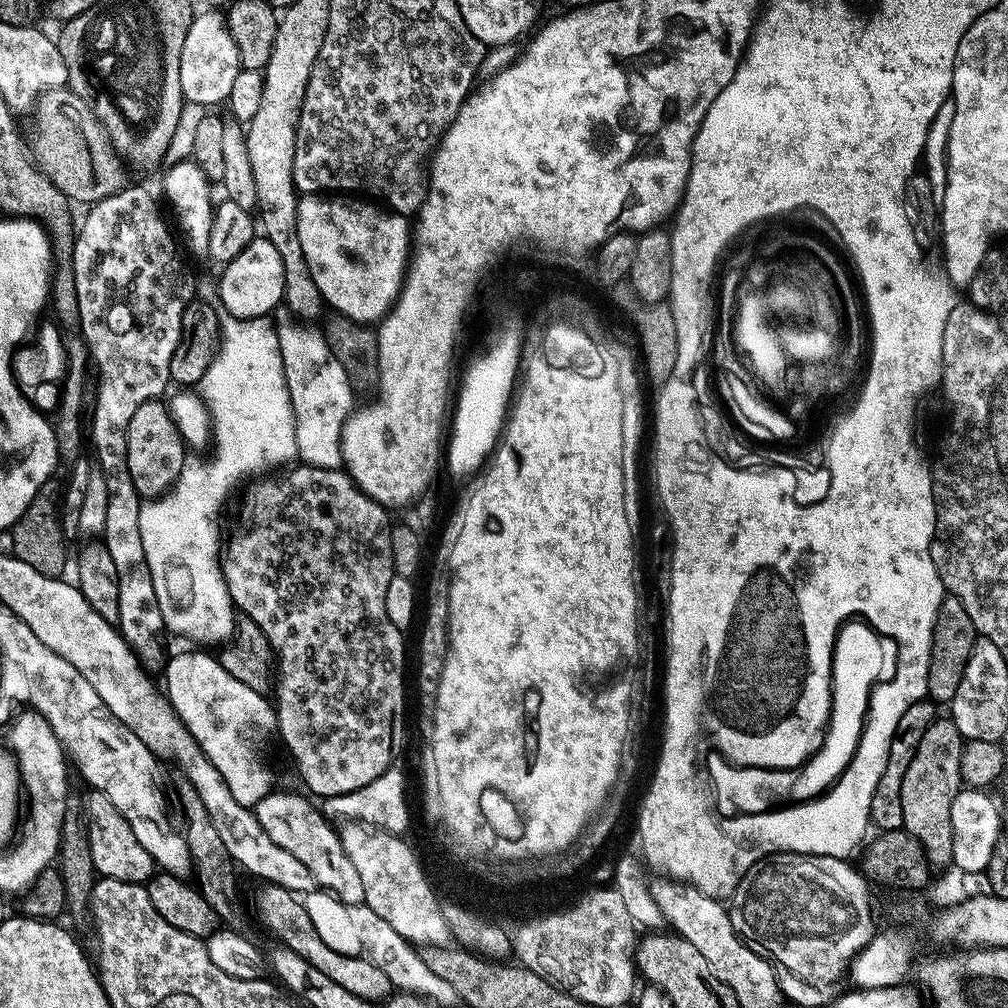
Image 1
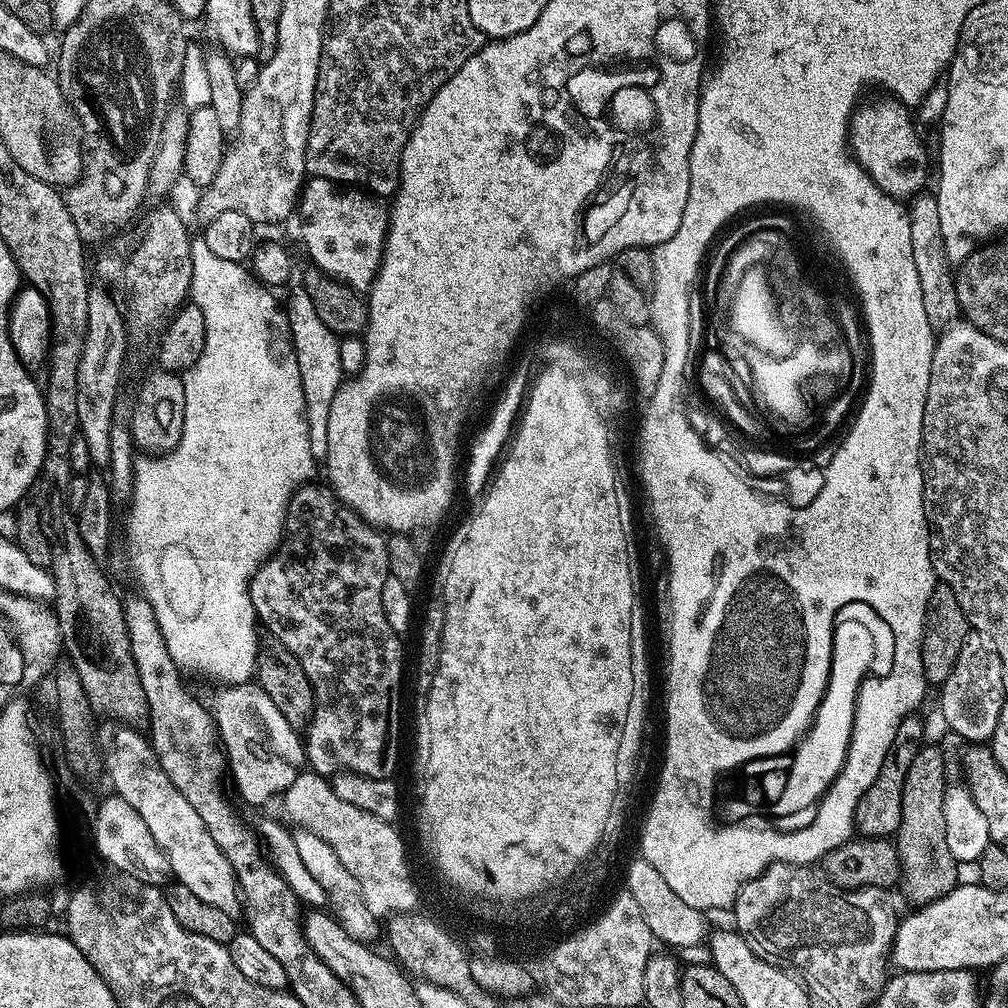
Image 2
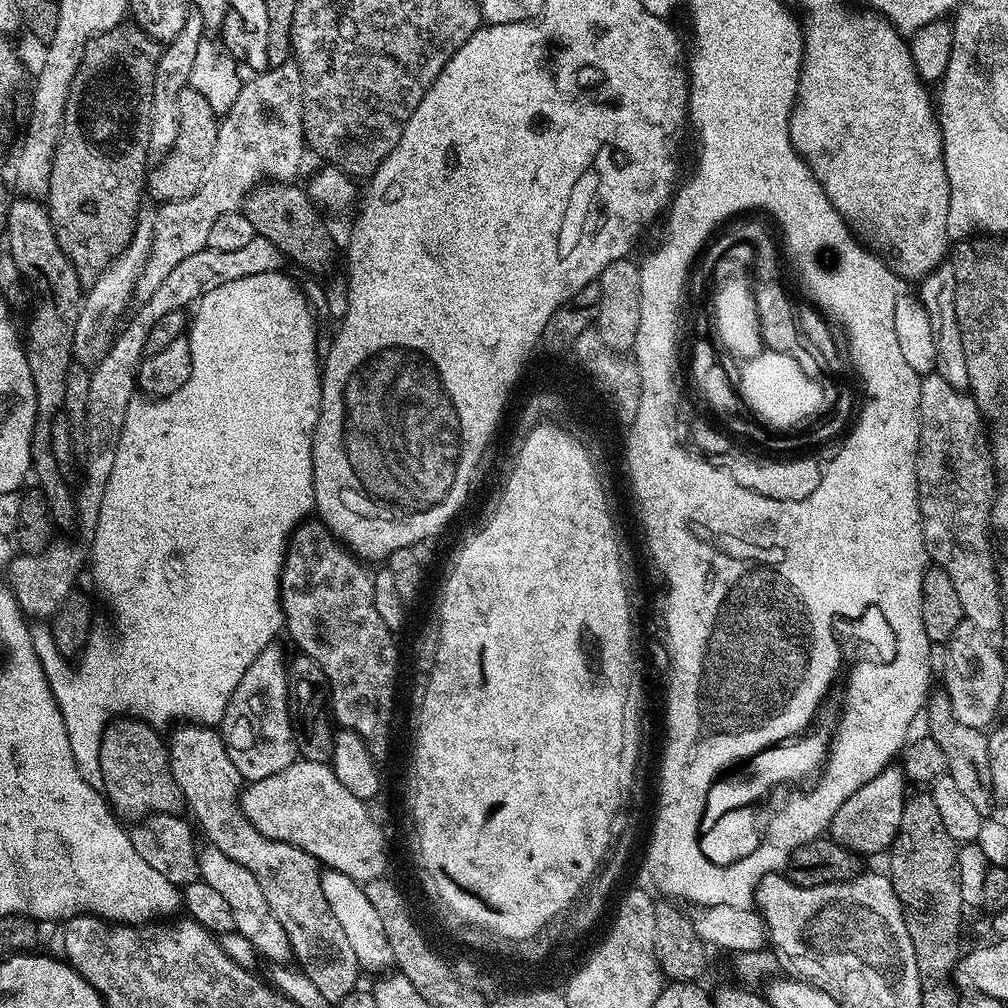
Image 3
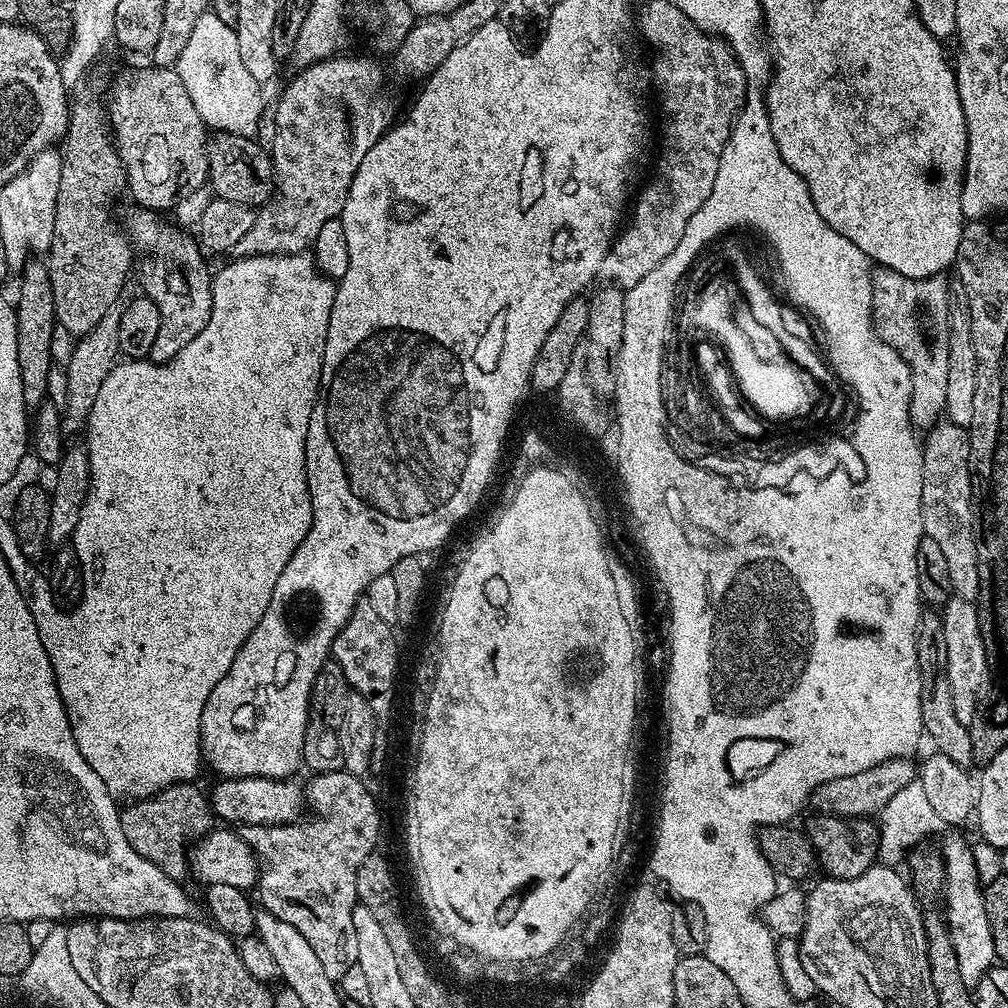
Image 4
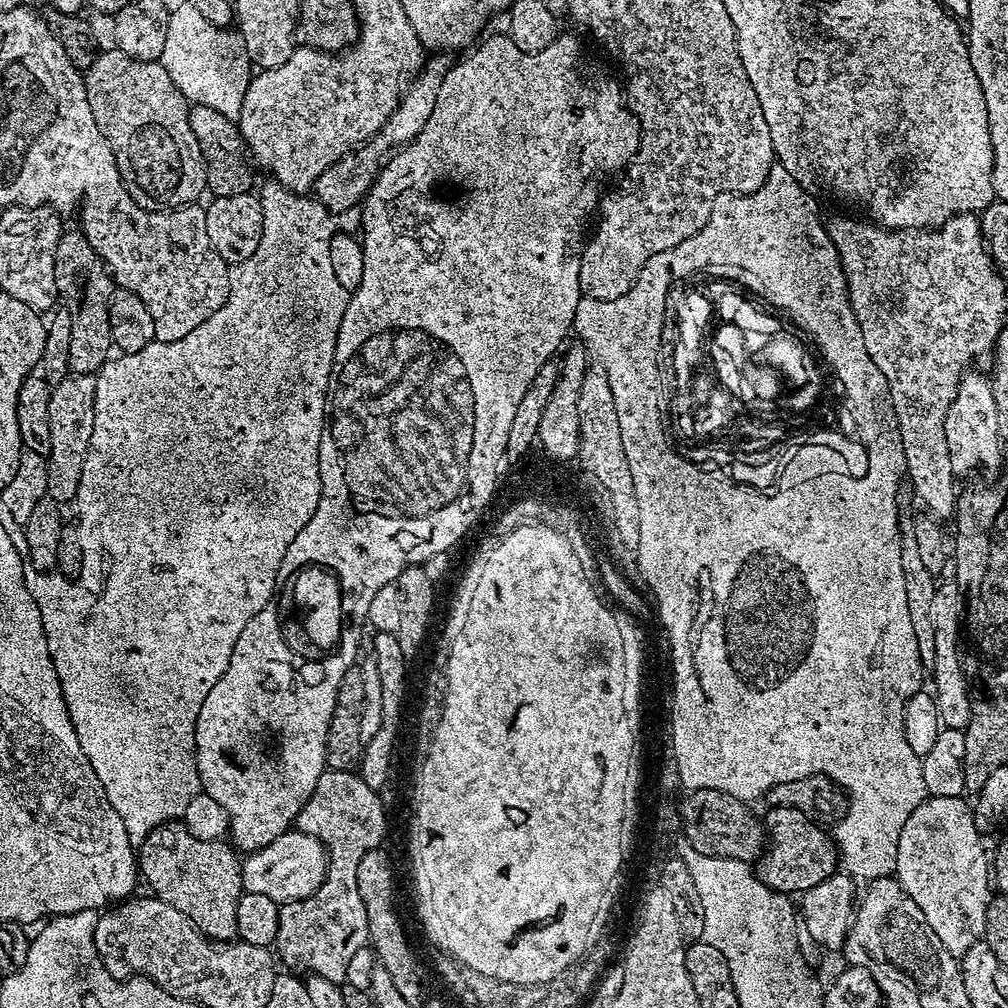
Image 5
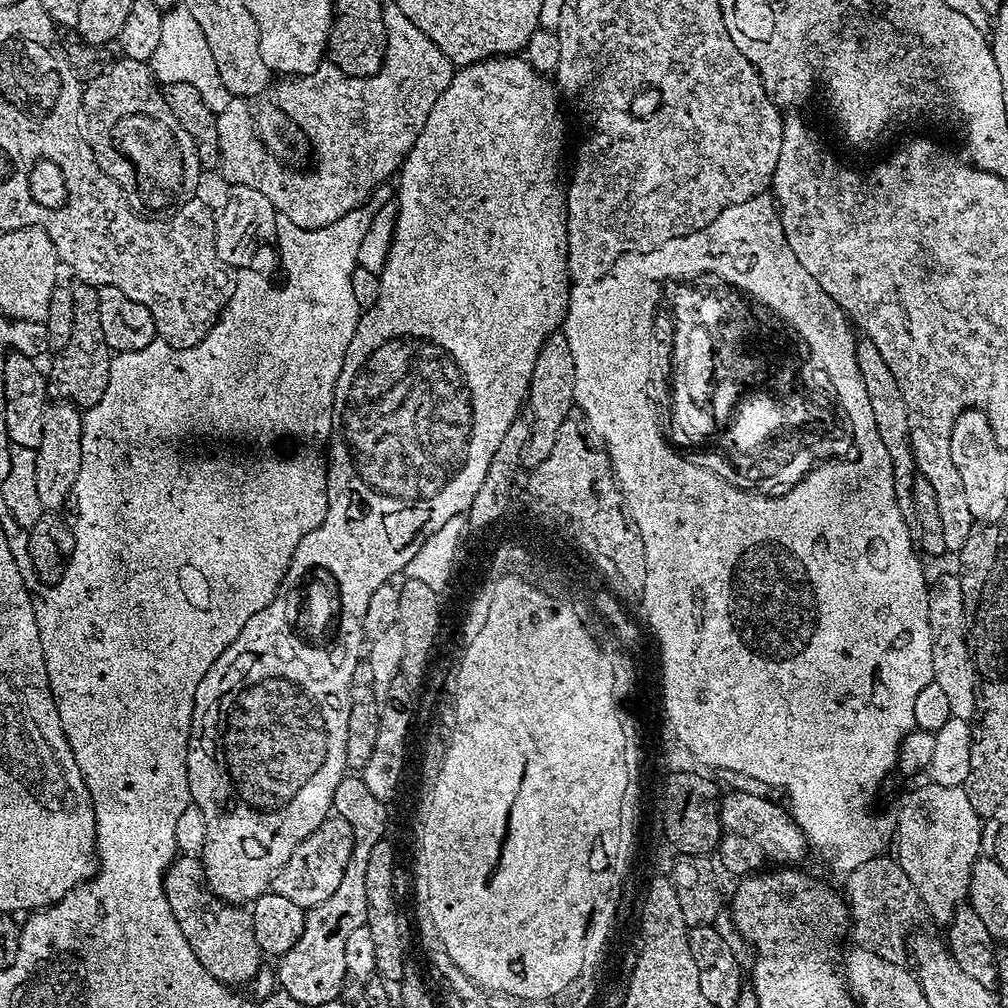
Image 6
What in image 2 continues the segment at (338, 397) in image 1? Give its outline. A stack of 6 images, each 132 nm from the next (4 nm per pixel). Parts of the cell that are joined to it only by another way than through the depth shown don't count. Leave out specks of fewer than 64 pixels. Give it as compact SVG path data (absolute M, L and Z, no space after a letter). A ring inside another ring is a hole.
M297 284L291 290L287 300L286 298L284 300L284 309L291 330L295 358L298 359L299 376L302 378L310 450L312 456L320 462L324 460L326 454L326 425L329 421L330 404L344 380L341 341L335 332L323 325L322 318L319 318L318 312L314 309L314 302L311 301L308 289L304 285Z

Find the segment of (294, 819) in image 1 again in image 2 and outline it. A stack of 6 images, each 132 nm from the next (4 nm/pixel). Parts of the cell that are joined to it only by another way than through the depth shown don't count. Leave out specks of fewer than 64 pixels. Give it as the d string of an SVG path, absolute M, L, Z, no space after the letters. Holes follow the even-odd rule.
M305 828L293 831L292 841L302 866L306 866L306 870L310 870L310 878L314 878L317 889L323 895L325 892L328 895L329 902L336 907L335 919L340 921L346 930L346 934L350 934L355 940L365 942L372 942L372 939L379 932L381 935L381 921L372 913L370 906L366 906L364 895L354 878L354 874L350 874L350 870L346 870L346 866L342 866L338 854L334 854L334 850L330 850L330 846L326 846L326 842L322 842L322 838L318 838L318 834L314 834Z

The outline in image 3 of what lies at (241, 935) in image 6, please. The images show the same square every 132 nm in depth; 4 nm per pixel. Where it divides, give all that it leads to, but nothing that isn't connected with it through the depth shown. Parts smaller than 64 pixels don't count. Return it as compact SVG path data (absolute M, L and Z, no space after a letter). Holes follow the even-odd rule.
M116 718L104 727L104 733L100 739L98 775L100 775L99 783L102 785L103 795L121 821L139 822L153 814L176 814L181 811L179 808L185 807L182 790L174 782L174 774L170 770L165 737L144 720Z

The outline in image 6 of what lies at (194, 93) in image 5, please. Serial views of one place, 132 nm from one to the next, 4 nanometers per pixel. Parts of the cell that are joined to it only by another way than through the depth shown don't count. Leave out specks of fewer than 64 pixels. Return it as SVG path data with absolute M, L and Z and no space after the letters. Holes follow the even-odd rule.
M174 6L164 12L158 50L154 50L150 67L161 85L190 82L190 86L195 86L198 94L202 94L202 102L206 102L212 112L226 110L226 106L234 98L226 90L226 86L222 86L222 78L214 66L214 58L210 54L206 34L202 34L202 26L198 26L198 22L194 22L194 14L190 14L190 10L182 6Z

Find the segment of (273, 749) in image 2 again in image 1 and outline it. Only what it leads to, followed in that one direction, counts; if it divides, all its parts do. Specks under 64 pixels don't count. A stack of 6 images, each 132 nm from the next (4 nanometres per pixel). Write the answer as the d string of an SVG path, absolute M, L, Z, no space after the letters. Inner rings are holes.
M180 652L172 661L167 661L168 669L164 672L164 680L168 683L166 695L168 702L186 726L198 746L206 754L206 758L222 774L222 782L234 794L234 802L243 808L255 809L262 798L273 791L272 776L264 765L264 751L268 748L268 739L274 736L276 727L276 710L271 703L264 701L261 693L250 690L246 682L238 682L234 674L226 674L215 655L207 656L204 652Z

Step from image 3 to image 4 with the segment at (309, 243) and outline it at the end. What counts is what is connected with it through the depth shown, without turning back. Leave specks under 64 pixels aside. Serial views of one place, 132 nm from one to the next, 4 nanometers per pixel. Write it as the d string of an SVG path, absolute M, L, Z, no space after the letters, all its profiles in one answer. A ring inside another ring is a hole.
M216 132L209 139L208 180L211 191L219 199L249 206L263 206L268 203L274 192L272 158L256 142L251 136L239 136L233 132Z

